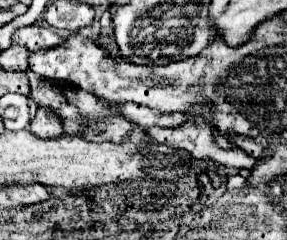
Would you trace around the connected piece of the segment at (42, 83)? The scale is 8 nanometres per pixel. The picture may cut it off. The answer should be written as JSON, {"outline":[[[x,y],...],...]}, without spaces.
{"outline":[[[27,70],[29,82],[31,82],[31,92],[29,98],[39,106],[53,110],[61,122],[63,122],[63,134],[81,134],[81,138],[89,138],[89,142],[113,142],[121,144],[123,138],[129,136],[129,130],[133,130],[133,122],[117,114],[117,104],[107,102],[101,98],[95,98],[89,92],[83,92],[77,86],[71,84],[59,84],[59,82],[49,82],[47,78],[41,78],[39,74],[33,74]]]}

